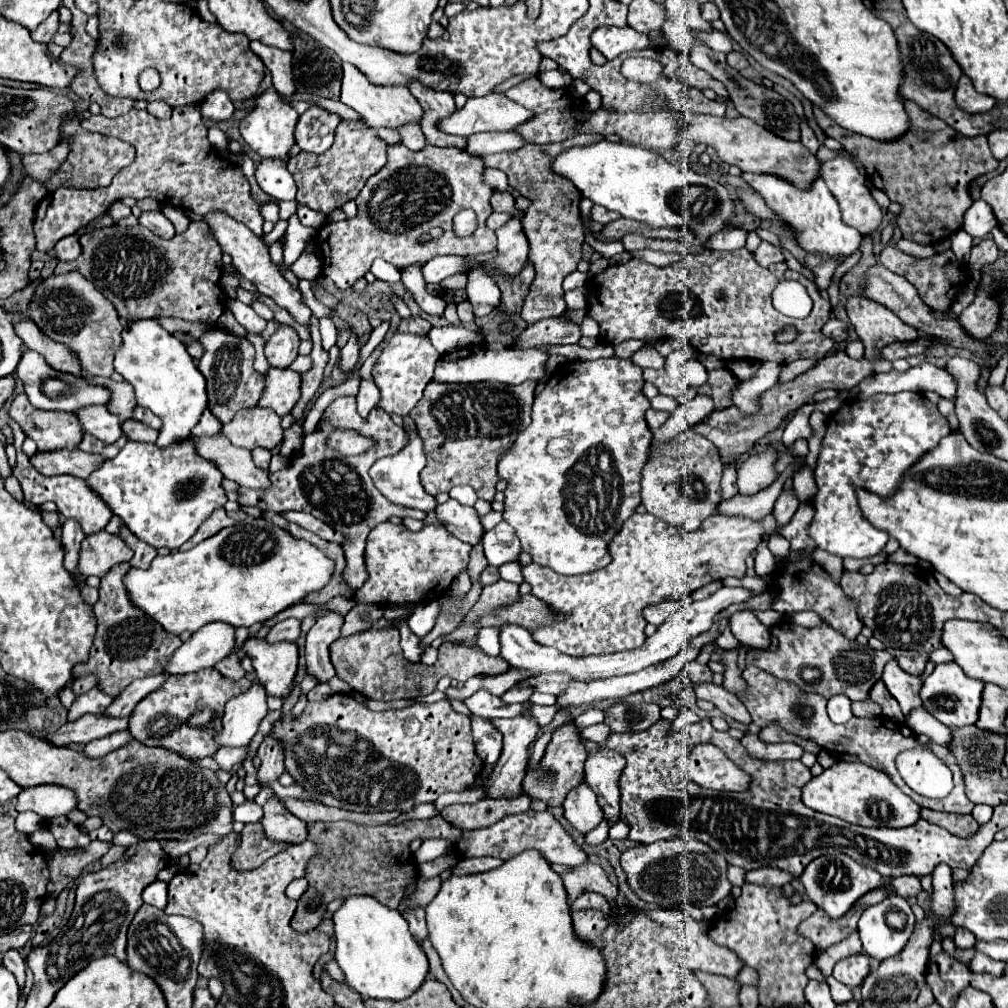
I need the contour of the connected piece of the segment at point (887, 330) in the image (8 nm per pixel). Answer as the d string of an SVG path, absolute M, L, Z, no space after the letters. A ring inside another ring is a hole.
M850 297L846 301L846 311L850 323L854 325L860 341L864 343L866 357L874 363L874 371L890 371L890 363L882 361L880 351L882 347L894 341L914 341L918 339L918 331L904 321L900 321L888 307L874 303L868 309L868 301L864 297Z

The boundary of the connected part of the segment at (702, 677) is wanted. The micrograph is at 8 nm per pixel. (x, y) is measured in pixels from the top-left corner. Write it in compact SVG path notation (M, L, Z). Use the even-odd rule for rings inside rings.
M692 661L692 663L686 665L686 669L688 669L688 675L690 675L692 685L712 683L712 671L708 669L708 665L700 665L698 661Z

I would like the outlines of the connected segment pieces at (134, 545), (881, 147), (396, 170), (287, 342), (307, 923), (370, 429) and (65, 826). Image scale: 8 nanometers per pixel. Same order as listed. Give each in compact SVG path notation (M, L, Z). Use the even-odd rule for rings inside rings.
M122 527L122 533L120 537L130 545L130 549L134 551L134 557L130 559L130 565L132 567L140 567L140 569L148 569L152 559L158 555L156 549L152 545L146 545L142 541L138 541L138 537L130 535L130 531L126 531L126 527Z
M904 99L904 105L910 115L910 131L902 139L890 143L850 133L838 127L816 107L814 115L828 137L840 141L844 145L844 151L860 159L870 183L882 189L890 197L890 201L902 205L902 211L896 215L902 237L920 245L936 245L950 239L952 233L962 229L964 213L972 205L970 183L976 177L994 171L998 167L998 161L992 157L988 139L984 135L964 137L942 119L932 117L928 111L920 109L914 101Z
M404 145L398 147L388 147L388 163L374 175L368 179L368 183L364 185L364 189L360 191L356 205L358 205L358 215L354 219L346 219L342 223L324 223L318 233L316 233L316 249L322 255L324 267L322 267L322 275L330 277L334 281L334 285L338 289L350 289L358 279L362 279L370 267L374 259L384 259L390 265L394 265L396 269L406 269L410 265L424 265L430 259L438 257L438 255L482 255L482 253L490 253L496 247L496 235L494 231L490 231L486 227L486 219L492 213L490 207L490 197L494 193L494 189L490 185L484 183L484 161L476 155L470 155L466 151L460 151L456 147L434 147L434 145L426 145L426 149L422 151L410 151ZM462 209L472 209L478 215L478 229L474 231L474 235L460 239L454 235L452 231L452 217L462 211ZM432 227L440 227L442 235L438 239L432 239L426 245L418 245L418 237L428 233L428 229Z
M280 327L264 345L264 355L270 367L288 369L290 363L298 357L298 345L300 339L296 331L290 327Z
M440 815L422 819L422 821L404 821L400 825L356 825L352 821L336 821L336 823L310 823L308 839L320 845L320 855L310 863L306 879L310 881L306 893L298 899L296 913L290 921L290 927L298 933L306 933L316 929L326 913L330 901L338 897L352 897L352 895L370 895L382 905L396 909L404 887L408 881L418 877L418 867L414 865L414 857L408 851L412 839L448 839L460 841L462 831L452 827L450 823L442 821Z
M350 395L338 397L326 407L316 431L304 437L302 449L292 455L290 465L284 467L282 471L270 473L270 489L242 489L242 487L238 487L238 503L240 505L256 505L262 511L270 509L270 511L278 511L278 513L306 511L306 513L312 513L314 517L318 517L320 521L332 525L336 531L346 533L348 541L342 543L342 549L346 553L346 567L344 567L342 579L346 581L346 585L352 591L358 591L366 583L364 547L366 547L368 533L378 523L388 521L388 517L392 517L392 515L414 517L420 521L426 517L426 513L422 513L418 509L408 509L408 507L390 503L374 487L374 483L368 475L368 469L374 465L374 461L378 461L384 455L398 453L398 449L402 449L404 443L406 443L404 429L400 425L396 425L388 413L384 413L382 409L373 408L368 421L362 421L362 417L357 412L356 397ZM334 429L356 431L356 433L368 435L370 439L374 439L374 445L366 453L346 457L326 445L326 441Z
M54 817L48 821L48 829L52 831L58 847L72 849L72 847L86 847L90 845L90 837L82 833L80 829L70 829L70 823L66 817Z

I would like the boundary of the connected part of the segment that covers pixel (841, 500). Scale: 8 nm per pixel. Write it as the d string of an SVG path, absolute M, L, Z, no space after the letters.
M902 391L896 395L884 395L876 393L874 397L864 399L848 399L834 415L828 417L828 427L822 439L822 449L818 455L818 467L816 467L816 485L818 493L814 497L816 515L810 525L810 537L816 541L818 549L830 551L840 557L874 557L884 549L888 543L888 533L872 527L872 523L862 515L858 503L856 503L856 487L862 487L870 493L876 493L882 499L890 499L898 487L902 485L906 469L916 465L922 455L932 451L942 437L950 433L950 425L946 417L940 415L938 407L930 403L922 393Z

